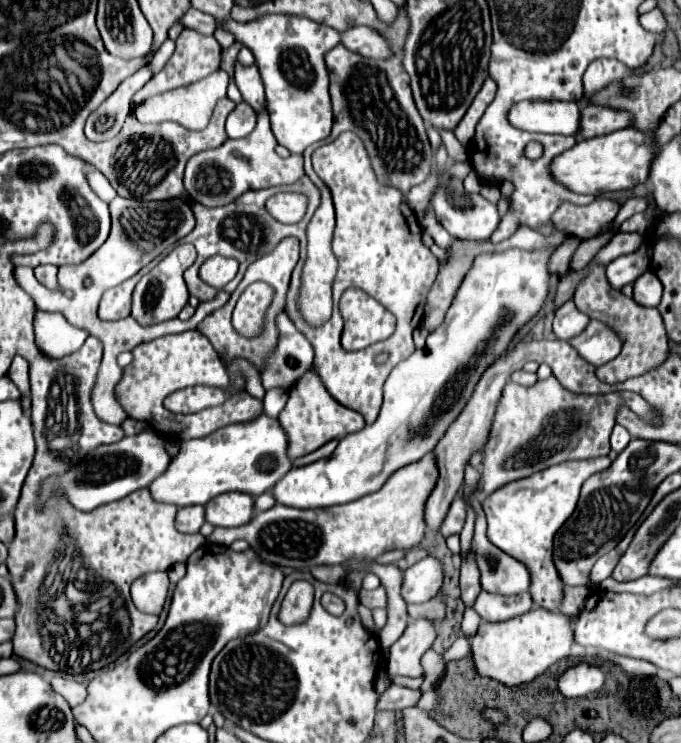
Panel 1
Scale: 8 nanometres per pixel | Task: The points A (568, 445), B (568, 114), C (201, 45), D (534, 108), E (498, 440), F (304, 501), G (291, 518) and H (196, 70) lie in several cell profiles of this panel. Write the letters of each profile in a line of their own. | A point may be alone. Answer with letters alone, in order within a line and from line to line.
A E
B D
C H
F
G

